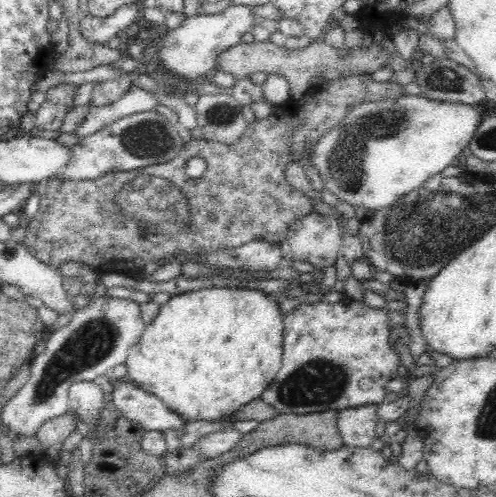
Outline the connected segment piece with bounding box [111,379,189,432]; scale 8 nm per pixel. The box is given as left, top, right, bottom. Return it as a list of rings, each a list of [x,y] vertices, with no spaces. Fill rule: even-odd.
[[[127,379],[118,380],[111,385],[114,387],[114,390],[112,390],[112,401],[114,402],[116,409],[129,420],[140,423],[145,431],[158,430],[166,432],[166,430],[182,430],[184,426],[188,426],[189,422],[186,421],[184,417],[174,412],[174,410],[170,409],[170,407],[164,404],[162,400],[149,394],[144,391],[143,388],[139,388]]]

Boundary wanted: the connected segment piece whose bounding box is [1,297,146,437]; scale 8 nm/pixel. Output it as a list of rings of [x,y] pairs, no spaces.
[[[92,298],[92,303],[85,308],[78,309],[66,326],[53,331],[43,348],[36,353],[30,362],[30,378],[28,378],[27,384],[22,386],[14,398],[8,399],[6,407],[1,410],[1,427],[13,435],[32,437],[36,435],[38,428],[44,422],[69,413],[70,386],[74,382],[94,381],[98,377],[107,376],[117,365],[124,365],[131,347],[138,342],[144,328],[146,328],[146,324],[142,321],[138,303],[128,299]]]

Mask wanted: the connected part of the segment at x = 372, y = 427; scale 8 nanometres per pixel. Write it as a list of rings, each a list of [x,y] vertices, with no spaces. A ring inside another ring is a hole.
[[[366,404],[340,411],[338,416],[338,431],[343,444],[358,448],[368,448],[372,441],[378,438],[378,408],[380,404]]]

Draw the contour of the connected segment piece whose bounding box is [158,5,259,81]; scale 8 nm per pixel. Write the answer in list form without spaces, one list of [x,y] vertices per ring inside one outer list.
[[[231,5],[220,14],[200,13],[192,17],[186,16],[182,24],[166,32],[161,38],[162,48],[158,54],[160,64],[164,66],[164,70],[170,70],[180,78],[200,81],[203,74],[214,68],[213,58],[216,54],[242,42],[244,33],[251,32],[252,27],[258,24],[259,17],[253,8],[245,5]]]

